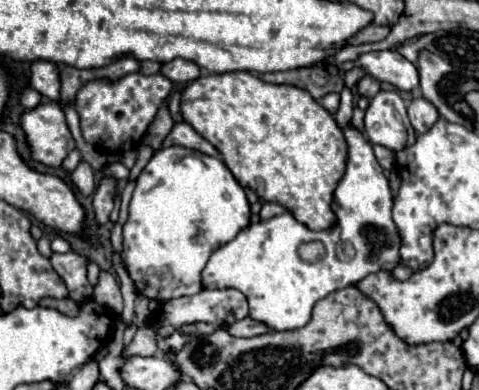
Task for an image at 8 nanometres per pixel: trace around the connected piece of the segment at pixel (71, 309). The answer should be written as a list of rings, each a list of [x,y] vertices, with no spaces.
[[[43,298],[39,304],[41,304],[41,306],[55,308],[55,310],[59,310],[59,312],[65,314],[65,316],[77,316],[77,312],[79,312],[79,306],[77,306],[71,298],[63,298],[63,300],[57,300],[57,298]]]

